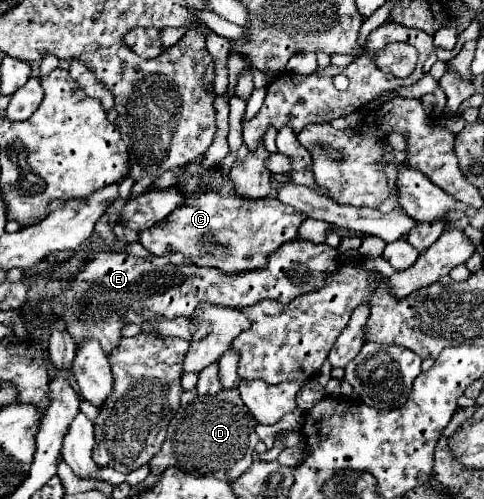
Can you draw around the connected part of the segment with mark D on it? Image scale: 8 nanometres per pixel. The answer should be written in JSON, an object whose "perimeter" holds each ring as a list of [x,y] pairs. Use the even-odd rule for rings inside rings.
{"perimeter":[[[223,389],[217,395],[195,397],[175,413],[167,429],[167,439],[161,451],[149,461],[149,469],[153,475],[159,475],[167,467],[177,467],[193,475],[235,481],[253,463],[255,445],[259,441],[255,427],[257,421],[241,401],[237,389]]]}

